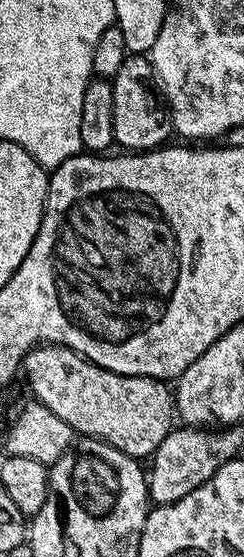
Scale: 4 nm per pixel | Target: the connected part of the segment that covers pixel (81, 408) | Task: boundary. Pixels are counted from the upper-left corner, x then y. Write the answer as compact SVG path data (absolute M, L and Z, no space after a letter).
M43 344L26 353L21 369L26 370L26 378L34 389L37 402L60 416L65 424L71 426L75 435L82 438L98 438L112 448L139 460L149 459L160 448L164 436L176 426L176 398L165 381L131 374L117 374L89 362L82 354L69 350L66 346Z

